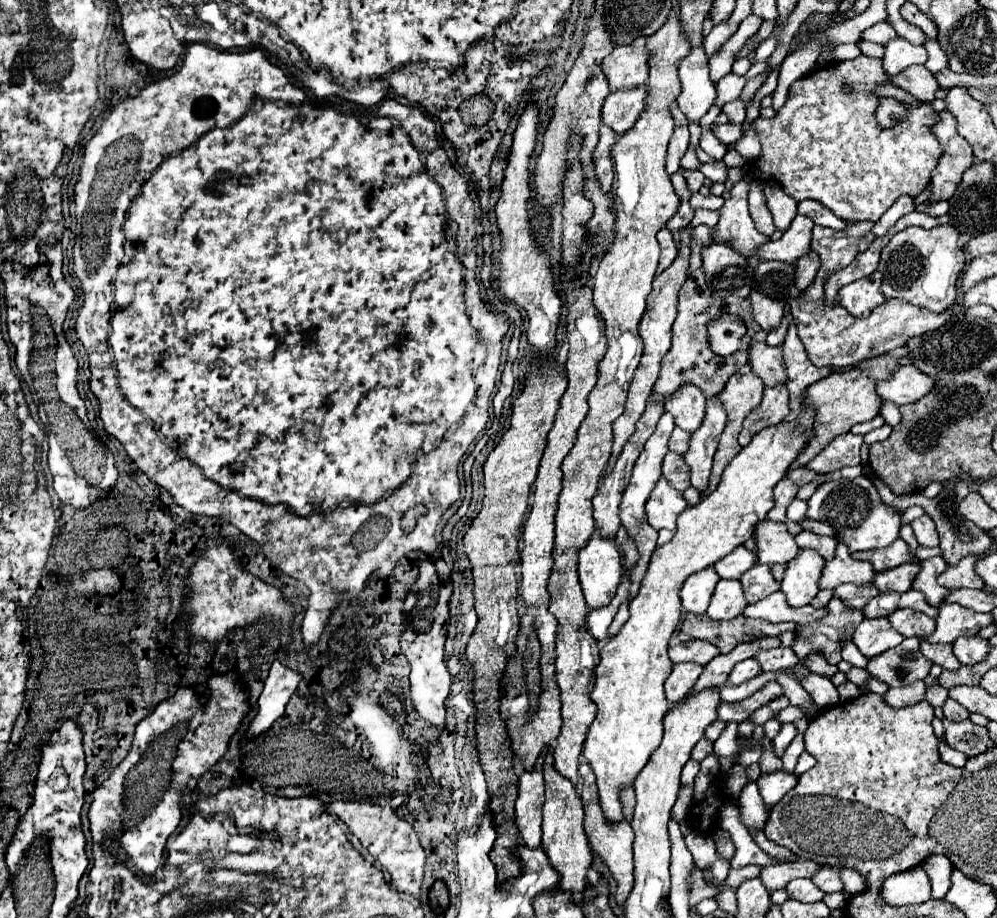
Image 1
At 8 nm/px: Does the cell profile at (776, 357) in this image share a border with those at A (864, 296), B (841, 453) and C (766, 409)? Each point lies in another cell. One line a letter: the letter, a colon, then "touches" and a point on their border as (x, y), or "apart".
A: apart
B: apart
C: touches (776, 385)

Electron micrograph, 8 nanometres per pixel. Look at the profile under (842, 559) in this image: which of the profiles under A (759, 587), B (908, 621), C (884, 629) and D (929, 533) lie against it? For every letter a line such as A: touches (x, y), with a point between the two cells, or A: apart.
A: apart
B: apart
C: apart
D: apart

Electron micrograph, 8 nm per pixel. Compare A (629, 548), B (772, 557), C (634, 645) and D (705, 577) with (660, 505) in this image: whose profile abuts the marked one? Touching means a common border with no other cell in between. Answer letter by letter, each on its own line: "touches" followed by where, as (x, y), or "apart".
A: apart
B: apart
C: touches (677, 518)
D: apart

